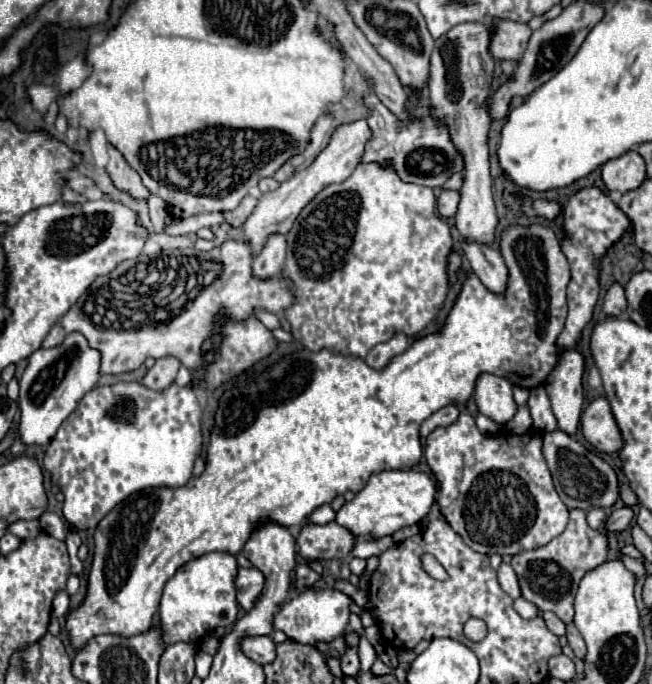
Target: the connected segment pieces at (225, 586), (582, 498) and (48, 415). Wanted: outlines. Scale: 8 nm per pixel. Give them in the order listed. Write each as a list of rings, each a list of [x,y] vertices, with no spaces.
[[[209,552],[181,566],[167,580],[159,606],[165,644],[193,642],[199,646],[209,634],[213,634],[217,626],[229,626],[237,620],[237,600],[235,600],[237,570],[239,566],[233,554]]]
[[[553,430],[543,434],[543,454],[553,476],[555,490],[563,504],[571,508],[591,510],[591,508],[611,508],[619,500],[619,480],[615,470],[597,454],[587,450],[579,440],[565,434],[563,430]]]
[[[67,334],[65,342],[55,348],[39,348],[29,356],[27,368],[19,380],[19,436],[25,444],[49,444],[61,422],[77,408],[79,400],[99,380],[101,354],[85,342],[83,334]]]

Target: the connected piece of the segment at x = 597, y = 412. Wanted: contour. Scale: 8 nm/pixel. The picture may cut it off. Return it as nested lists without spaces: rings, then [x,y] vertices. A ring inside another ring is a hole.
[[[597,398],[585,408],[581,416],[581,430],[591,446],[595,446],[599,452],[613,454],[623,446],[621,430],[613,418],[607,398]]]

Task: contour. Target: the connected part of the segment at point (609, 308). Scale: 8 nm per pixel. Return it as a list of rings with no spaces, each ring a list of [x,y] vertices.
[[[613,284],[607,294],[605,294],[605,300],[603,300],[603,312],[607,316],[621,316],[623,310],[627,310],[627,300],[625,300],[625,292],[623,292],[623,286],[621,284]]]

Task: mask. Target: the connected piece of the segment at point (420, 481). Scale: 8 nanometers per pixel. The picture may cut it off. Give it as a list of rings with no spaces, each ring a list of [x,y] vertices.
[[[413,468],[385,470],[373,474],[367,486],[361,492],[357,492],[351,502],[343,504],[335,520],[345,528],[349,528],[355,536],[365,536],[365,534],[373,538],[391,536],[403,526],[413,526],[421,522],[429,514],[435,502],[435,494],[437,494],[437,482],[429,472],[419,472]]]

